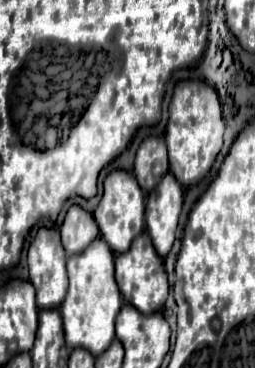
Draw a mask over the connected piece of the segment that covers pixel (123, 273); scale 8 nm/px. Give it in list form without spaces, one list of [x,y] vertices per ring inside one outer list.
[[[143,231],[139,237],[135,237],[129,251],[115,255],[115,281],[119,285],[123,299],[127,303],[135,305],[135,309],[139,309],[145,315],[155,313],[157,309],[161,309],[165,305],[167,291],[169,291],[167,273],[163,267],[163,259],[155,253],[155,247],[153,247],[147,231]]]

